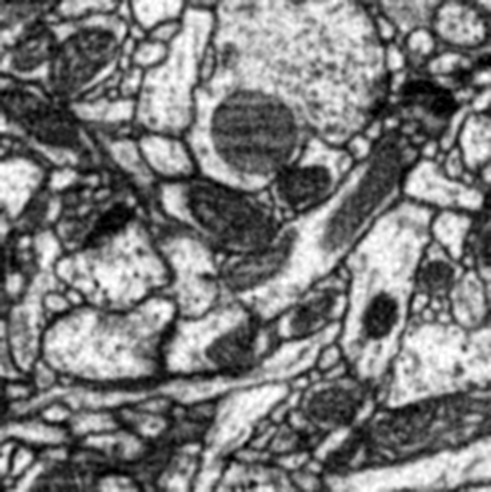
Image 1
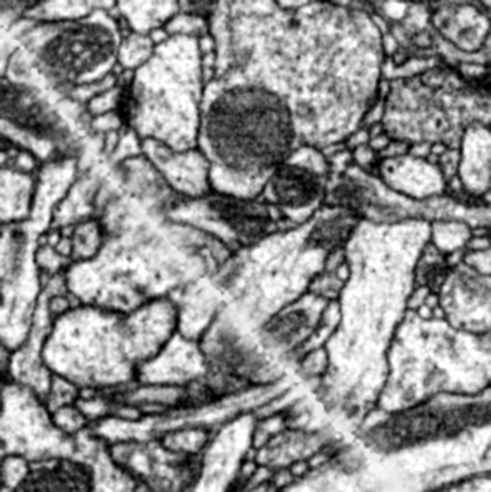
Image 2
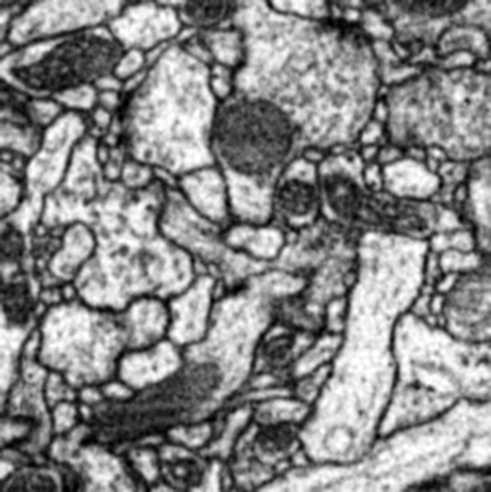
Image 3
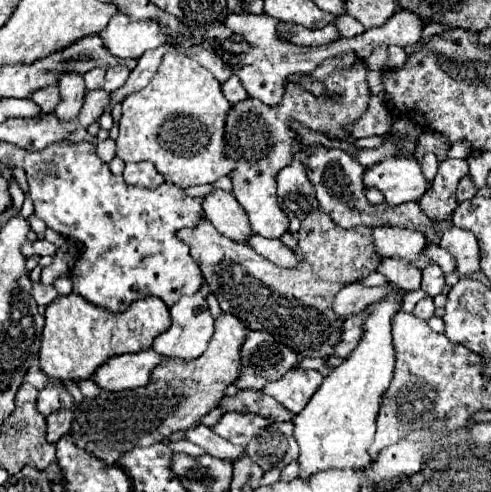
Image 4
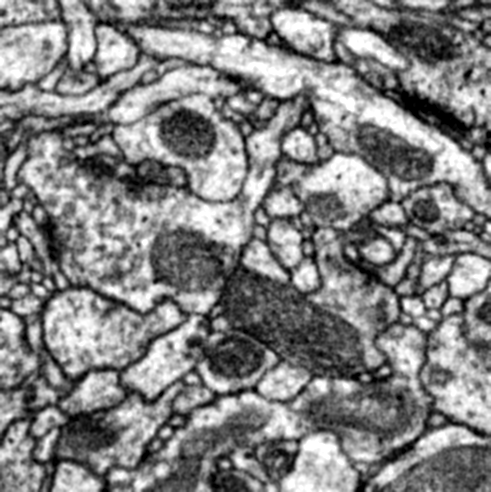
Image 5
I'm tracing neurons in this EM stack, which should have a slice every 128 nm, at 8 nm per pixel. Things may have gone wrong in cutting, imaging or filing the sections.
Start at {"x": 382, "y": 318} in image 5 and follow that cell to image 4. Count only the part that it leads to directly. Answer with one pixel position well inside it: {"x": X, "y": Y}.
{"x": 296, "y": 304}

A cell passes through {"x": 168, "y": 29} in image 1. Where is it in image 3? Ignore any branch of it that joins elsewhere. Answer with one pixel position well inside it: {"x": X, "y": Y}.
{"x": 224, "y": 44}

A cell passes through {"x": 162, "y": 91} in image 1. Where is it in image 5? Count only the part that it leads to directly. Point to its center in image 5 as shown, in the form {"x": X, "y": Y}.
{"x": 190, "y": 133}

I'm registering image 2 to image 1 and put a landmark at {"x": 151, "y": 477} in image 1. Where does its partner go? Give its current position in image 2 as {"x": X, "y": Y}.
{"x": 156, "y": 482}

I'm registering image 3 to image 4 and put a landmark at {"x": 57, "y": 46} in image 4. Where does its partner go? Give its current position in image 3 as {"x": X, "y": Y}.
{"x": 57, "y": 46}

